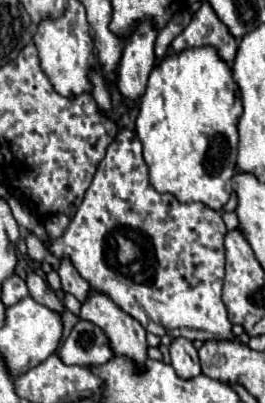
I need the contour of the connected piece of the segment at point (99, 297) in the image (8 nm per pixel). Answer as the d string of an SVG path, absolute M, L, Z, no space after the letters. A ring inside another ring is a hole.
M91 290L89 300L81 306L81 320L99 326L113 350L113 356L131 358L139 368L147 362L147 332L129 314L121 312L105 294Z

